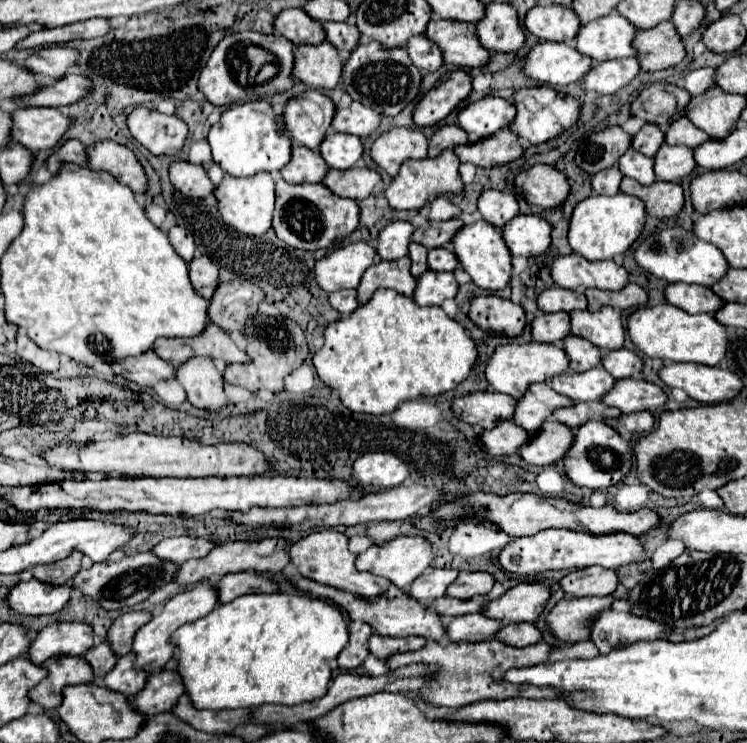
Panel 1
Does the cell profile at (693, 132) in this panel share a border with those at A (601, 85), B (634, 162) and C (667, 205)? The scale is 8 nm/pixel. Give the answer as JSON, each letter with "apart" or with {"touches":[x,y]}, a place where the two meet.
{"A":"apart","B":"apart","C":"apart"}

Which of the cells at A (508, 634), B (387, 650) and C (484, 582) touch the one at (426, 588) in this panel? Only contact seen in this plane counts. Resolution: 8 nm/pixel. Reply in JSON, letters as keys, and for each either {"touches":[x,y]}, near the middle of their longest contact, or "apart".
{"A":"apart","B":"apart","C":{"touches":[451,583]}}

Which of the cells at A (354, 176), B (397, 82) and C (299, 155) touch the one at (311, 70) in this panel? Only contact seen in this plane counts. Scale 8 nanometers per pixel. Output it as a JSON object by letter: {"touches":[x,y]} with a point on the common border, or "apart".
{"A":"apart","B":{"touches":[341,71]},"C":"apart"}

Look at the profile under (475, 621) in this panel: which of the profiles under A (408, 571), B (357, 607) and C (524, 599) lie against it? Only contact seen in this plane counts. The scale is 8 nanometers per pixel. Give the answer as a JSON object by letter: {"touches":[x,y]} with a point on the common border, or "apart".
{"A":"apart","B":{"touches":[445,632]},"C":{"touches":[491,618]}}

